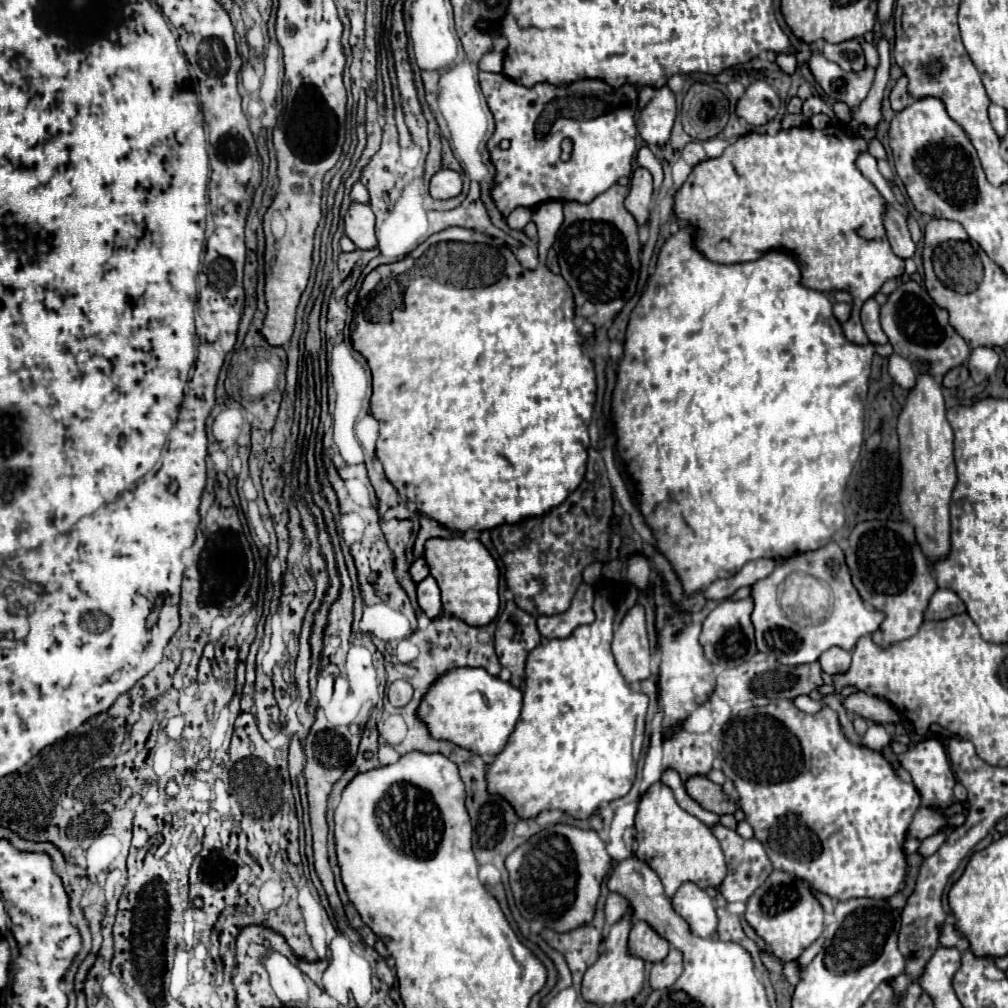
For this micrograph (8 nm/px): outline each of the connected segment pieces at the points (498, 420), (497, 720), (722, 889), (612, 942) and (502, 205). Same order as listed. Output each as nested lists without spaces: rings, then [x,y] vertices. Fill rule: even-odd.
[[[446,228],[446,230],[442,230],[442,232],[436,232],[436,234],[432,234],[432,236],[430,236],[430,238],[428,238],[428,240],[426,240],[426,242],[422,242],[422,244],[420,244],[420,246],[416,246],[416,248],[414,248],[414,250],[412,250],[412,252],[410,252],[410,254],[408,254],[408,256],[404,256],[404,258],[402,258],[402,260],[398,260],[398,262],[392,262],[392,264],[380,264],[380,266],[376,266],[376,268],[374,268],[374,270],[372,270],[372,272],[370,272],[370,274],[368,274],[368,276],[366,276],[366,278],[364,278],[364,282],[362,282],[362,288],[360,288],[360,292],[358,292],[358,304],[356,304],[356,316],[354,316],[354,320],[352,320],[352,324],[350,324],[350,340],[352,340],[352,346],[354,346],[354,350],[356,350],[356,352],[360,352],[360,354],[362,354],[362,356],[364,356],[364,358],[366,358],[366,362],[368,362],[368,366],[370,366],[370,370],[372,370],[372,398],[370,398],[370,414],[372,414],[372,416],[374,416],[374,418],[376,418],[376,420],[378,420],[378,424],[380,424],[380,430],[378,430],[378,434],[380,434],[380,436],[378,436],[378,442],[376,442],[376,456],[378,456],[378,460],[380,460],[380,462],[382,462],[382,466],[384,466],[384,472],[386,472],[386,478],[388,478],[388,480],[390,480],[390,482],[392,482],[392,486],[394,486],[394,488],[396,488],[396,490],[398,490],[398,494],[400,494],[400,496],[404,496],[404,498],[406,498],[406,500],[408,500],[408,502],[414,502],[414,504],[416,504],[416,508],[418,508],[418,512],[422,512],[422,514],[426,514],[426,516],[430,516],[430,518],[434,518],[434,520],[436,520],[436,522],[438,522],[438,524],[442,524],[442,526],[444,526],[444,528],[448,528],[448,530],[460,530],[460,532],[466,532],[466,530],[478,530],[478,532],[482,532],[482,530],[492,530],[492,528],[496,528],[496,526],[500,526],[500,524],[516,524],[516,522],[520,522],[520,520],[524,520],[524,518],[528,518],[528,516],[542,516],[542,514],[544,514],[544,512],[548,512],[548,508],[552,508],[552,504],[560,504],[560,500],[564,500],[564,496],[568,496],[568,492],[572,492],[572,490],[574,490],[574,488],[576,488],[576,486],[578,486],[578,484],[580,484],[580,480],[582,480],[582,478],[584,478],[584,470],[586,470],[586,468],[584,468],[584,464],[586,464],[586,456],[588,456],[588,452],[586,452],[586,450],[588,450],[588,446],[590,446],[590,438],[588,438],[588,426],[590,426],[590,420],[592,420],[592,406],[594,406],[594,400],[596,400],[596,374],[594,374],[594,366],[592,366],[592,360],[590,360],[590,356],[588,356],[588,354],[586,354],[586,346],[584,346],[584,338],[582,338],[582,334],[580,334],[580,332],[578,332],[578,328],[576,328],[576,326],[574,326],[574,322],[572,322],[572,318],[574,318],[574,300],[572,300],[572,292],[570,292],[570,288],[568,288],[568,284],[564,284],[564,278],[562,278],[562,276],[560,276],[560,274],[552,274],[552,272],[550,272],[550,270],[548,270],[548,268],[546,268],[546,266],[542,266],[542,264],[540,264],[540,266],[538,266],[538,268],[536,268],[536,270],[526,270],[526,268],[522,268],[522,266],[520,266],[520,264],[518,264],[518,260],[516,260],[516,258],[514,258],[514,254],[512,254],[512,252],[510,252],[510,250],[508,250],[508,248],[506,248],[506,246],[504,246],[504,254],[502,254],[502,252],[500,252],[500,248],[494,248],[494,246],[492,246],[492,244],[490,244],[490,238],[488,238],[488,236],[484,236],[484,234],[472,234],[472,232],[470,232],[470,230],[464,230],[464,228]],[[440,264],[444,264],[444,266],[446,266],[446,268],[448,268],[448,272],[444,272],[444,274],[446,274],[446,280],[442,280],[442,278],[434,278],[434,274],[438,274],[438,272],[436,272],[436,270],[440,270]],[[392,280],[394,280],[394,282],[396,282],[396,284],[394,284],[394,286],[396,286],[396,288],[394,288],[394,294],[398,294],[398,298],[394,298],[394,300],[392,300],[392,306],[394,306],[394,308],[392,308],[392,310],[390,310],[390,312],[388,312],[388,314],[386,314],[386,310],[384,310],[384,308],[386,308],[386,298],[388,298],[388,294],[390,294],[390,286],[388,286],[388,284],[390,284],[390,282],[392,282]],[[376,298],[380,298],[380,304],[378,304],[378,306],[376,306],[376,308],[378,308],[378,310],[380,310],[380,312],[382,312],[382,314],[374,314],[374,312],[376,312],[376,308],[374,308],[374,300],[376,300]]]
[[[452,668],[422,696],[416,710],[434,740],[448,740],[478,756],[496,756],[512,734],[522,710],[522,692],[510,682],[484,672],[484,668]]]
[[[714,824],[714,826],[712,826],[712,834],[714,834],[714,836],[718,838],[718,842],[722,844],[722,850],[724,850],[724,856],[726,856],[726,866],[728,866],[728,874],[726,874],[726,878],[722,880],[722,884],[718,886],[718,892],[720,892],[728,902],[736,902],[736,900],[746,902],[748,896],[752,896],[752,892],[754,892],[760,884],[764,884],[764,880],[766,880],[766,878],[770,876],[770,872],[772,872],[772,864],[770,864],[770,860],[768,860],[768,854],[764,852],[764,846],[762,846],[758,840],[754,840],[754,838],[746,840],[746,838],[738,836],[734,830],[730,830],[730,828],[722,826],[722,824]]]
[[[626,914],[620,922],[610,926],[608,936],[604,938],[604,950],[600,958],[586,970],[584,980],[582,980],[582,996],[588,1004],[598,1004],[598,1006],[616,1006],[616,1004],[626,1004],[634,1000],[634,996],[642,990],[644,984],[644,962],[640,958],[634,958],[628,954],[628,932],[632,928],[630,924],[630,914]]]
[[[480,72],[480,88],[488,102],[488,108],[494,116],[496,128],[488,140],[490,162],[494,166],[494,188],[490,192],[492,200],[496,202],[498,210],[506,218],[514,208],[536,208],[548,200],[570,200],[582,202],[594,200],[600,192],[608,190],[612,184],[618,182],[622,176],[630,176],[632,172],[632,158],[636,156],[636,100],[638,88],[632,84],[624,84],[620,88],[612,88],[602,80],[578,80],[568,86],[552,86],[552,84],[536,84],[534,88],[524,88],[516,84],[504,74],[494,72]],[[500,140],[510,140],[508,150],[500,150]],[[562,140],[572,140],[572,154],[570,160],[560,158],[560,144]]]

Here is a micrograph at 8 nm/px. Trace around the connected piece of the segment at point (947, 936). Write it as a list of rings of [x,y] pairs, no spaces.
[[[942,924],[940,926],[940,944],[942,946],[946,946],[946,948],[950,948],[950,946],[956,946],[956,948],[968,948],[968,942],[966,942],[966,938],[962,938],[960,934],[958,934],[958,930],[952,926],[952,924]]]

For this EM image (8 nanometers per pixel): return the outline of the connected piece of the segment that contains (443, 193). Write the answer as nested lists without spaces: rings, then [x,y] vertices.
[[[450,168],[438,170],[432,180],[430,180],[430,196],[438,200],[448,200],[454,198],[462,192],[462,178],[458,172]]]

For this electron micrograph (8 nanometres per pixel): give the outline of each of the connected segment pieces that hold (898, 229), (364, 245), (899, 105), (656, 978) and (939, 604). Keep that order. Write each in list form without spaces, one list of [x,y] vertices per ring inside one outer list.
[[[886,204],[884,228],[886,228],[886,236],[888,236],[890,246],[896,252],[896,256],[900,256],[900,258],[914,256],[916,244],[910,238],[910,232],[908,232],[908,226],[906,226],[906,218],[892,204]]]
[[[352,202],[344,216],[344,232],[346,236],[362,250],[376,248],[374,236],[374,214],[368,204]]]
[[[902,76],[890,92],[890,106],[894,112],[902,112],[910,104],[910,96],[908,96],[906,86],[908,86],[908,80],[904,80],[904,76]]]
[[[670,950],[662,962],[656,962],[650,970],[650,986],[654,990],[672,986],[682,972],[682,956],[676,950]]]
[[[936,590],[934,596],[930,598],[928,610],[926,610],[926,620],[944,620],[956,614],[964,614],[966,606],[964,602],[952,592],[952,590]]]

